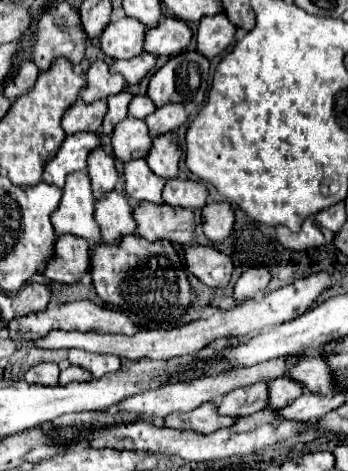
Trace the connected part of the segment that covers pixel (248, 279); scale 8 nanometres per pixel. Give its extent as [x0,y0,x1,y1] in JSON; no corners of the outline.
[234,268,270,302]

